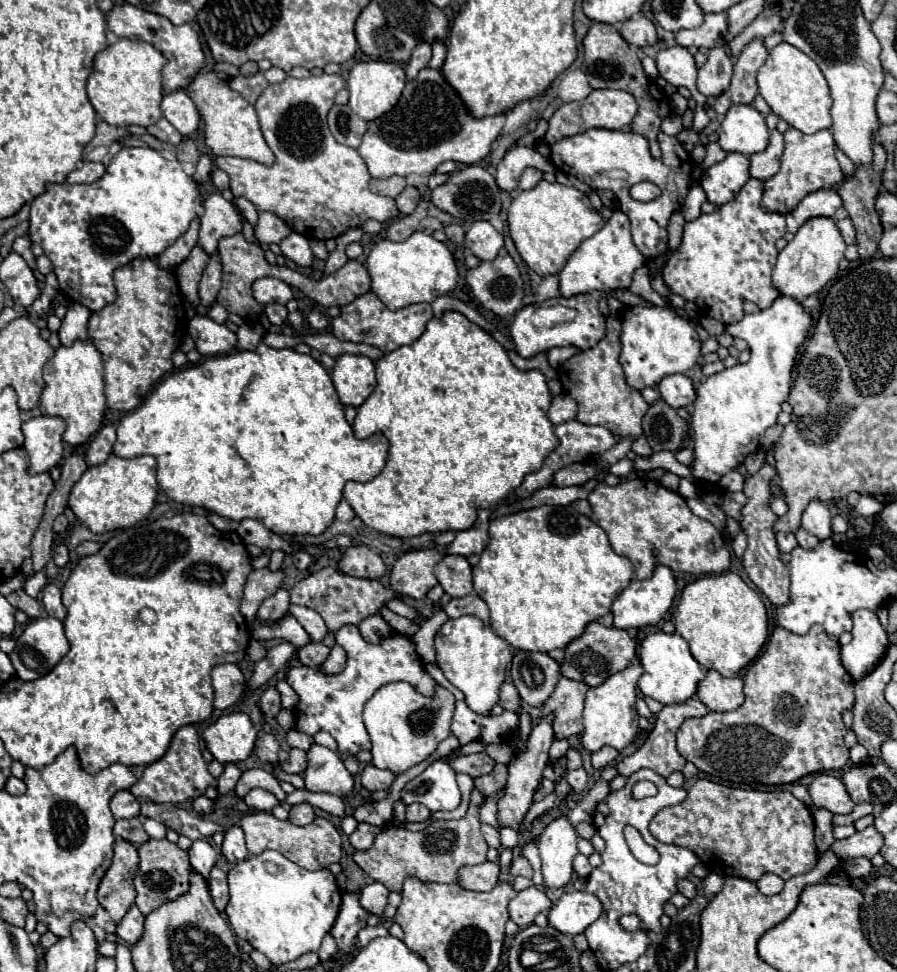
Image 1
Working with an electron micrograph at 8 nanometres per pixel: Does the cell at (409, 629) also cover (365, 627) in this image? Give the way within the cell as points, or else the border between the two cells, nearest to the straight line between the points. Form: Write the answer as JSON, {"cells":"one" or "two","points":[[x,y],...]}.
{"cells":"two","points":[[380,614],[396,632]]}

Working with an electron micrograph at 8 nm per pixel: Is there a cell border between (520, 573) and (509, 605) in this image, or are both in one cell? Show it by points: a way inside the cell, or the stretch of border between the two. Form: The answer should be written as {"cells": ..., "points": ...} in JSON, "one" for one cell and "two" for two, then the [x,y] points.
{"cells":"one","points":[[512,588]]}

